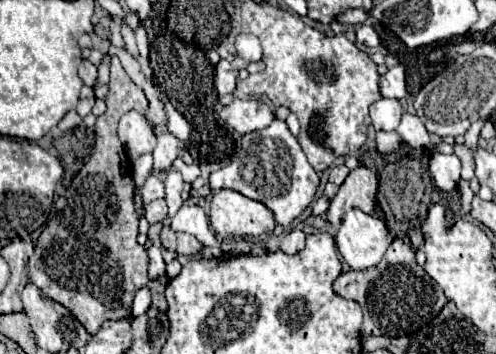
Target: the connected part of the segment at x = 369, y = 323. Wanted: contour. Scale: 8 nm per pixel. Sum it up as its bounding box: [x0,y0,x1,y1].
[333,240,447,336]

